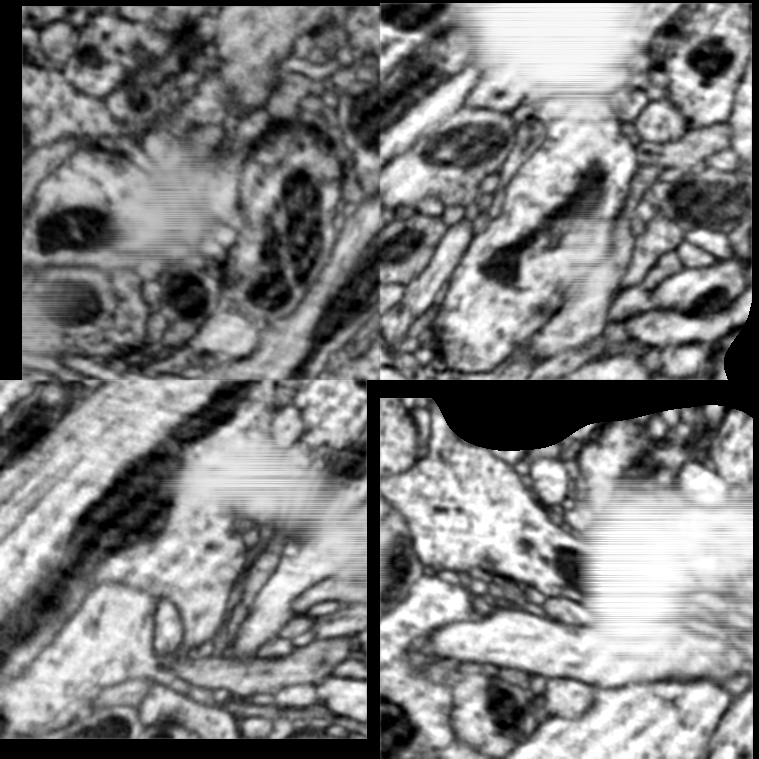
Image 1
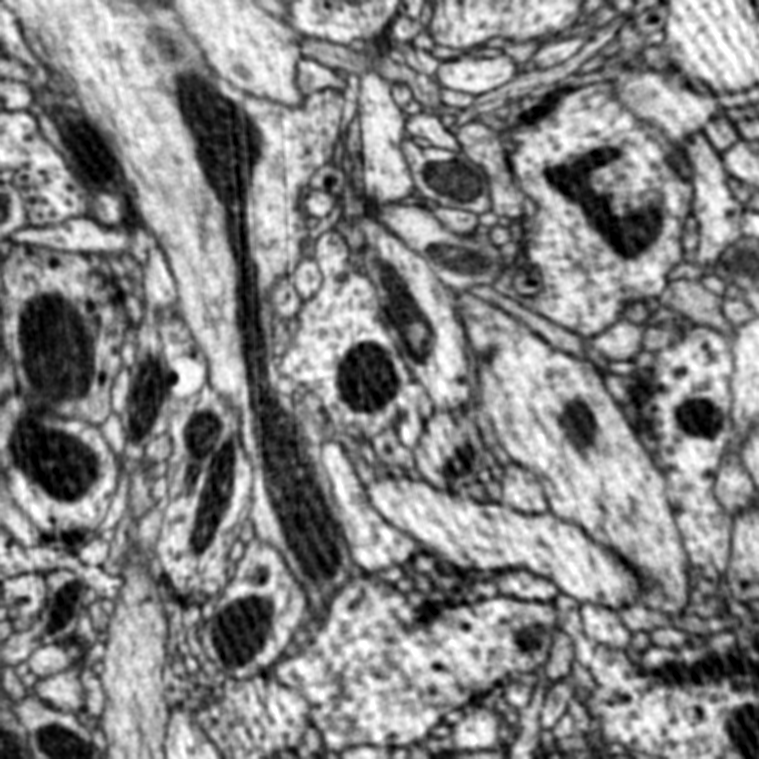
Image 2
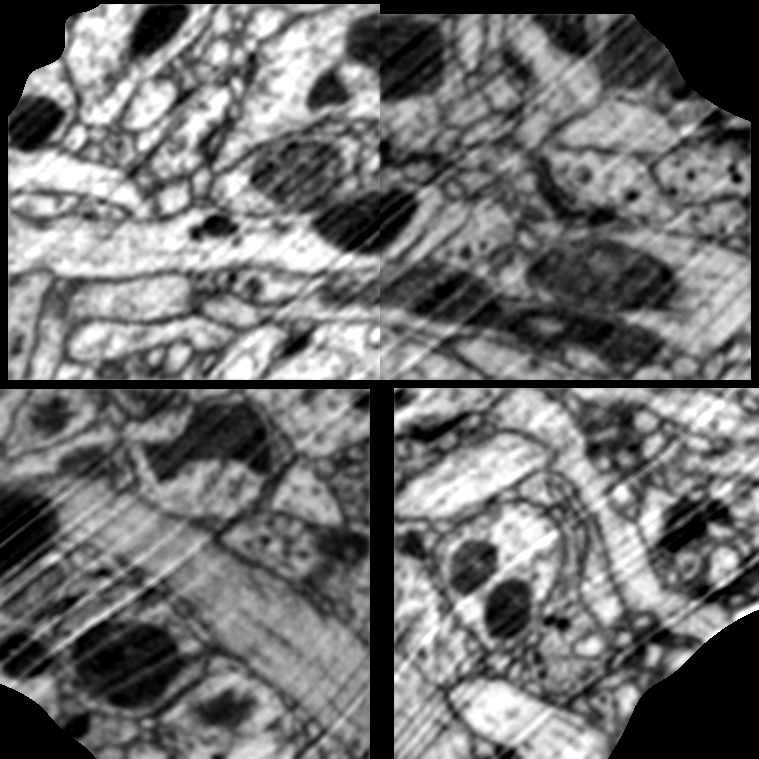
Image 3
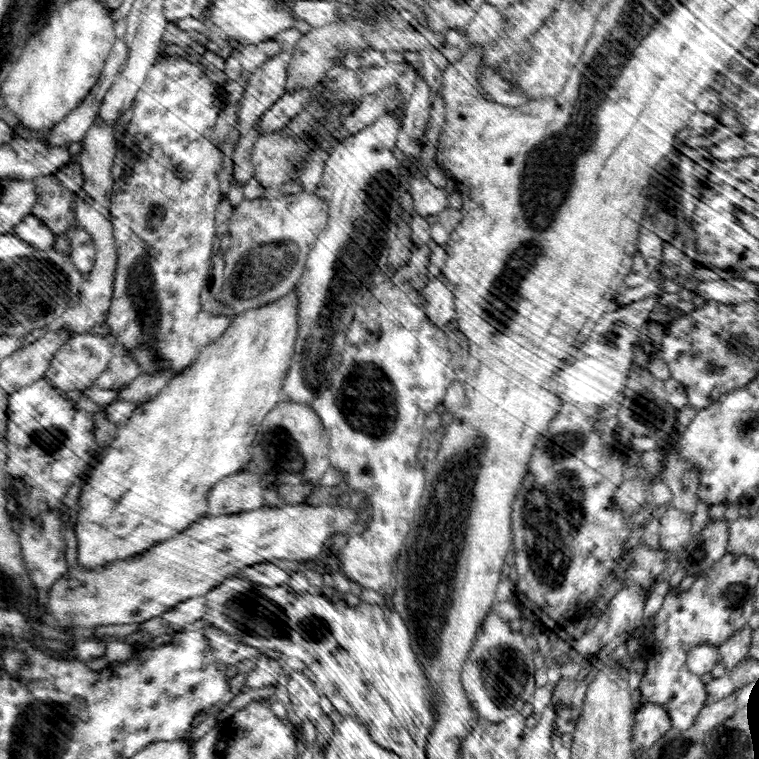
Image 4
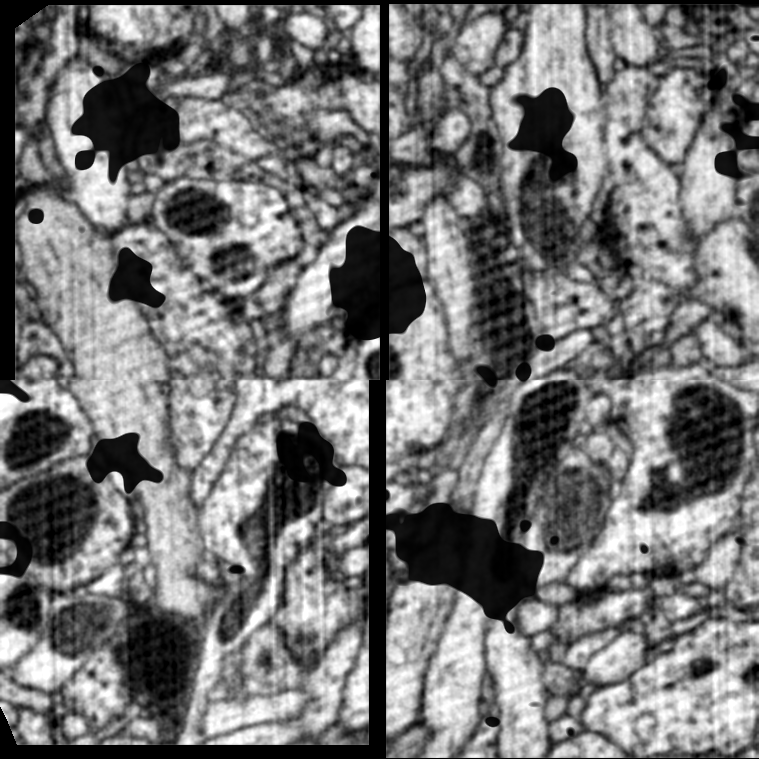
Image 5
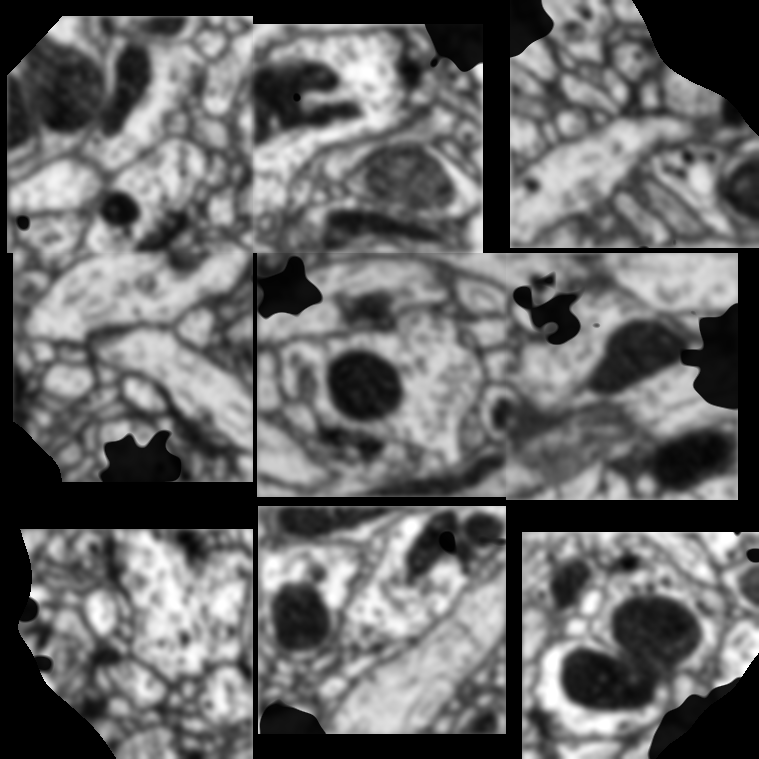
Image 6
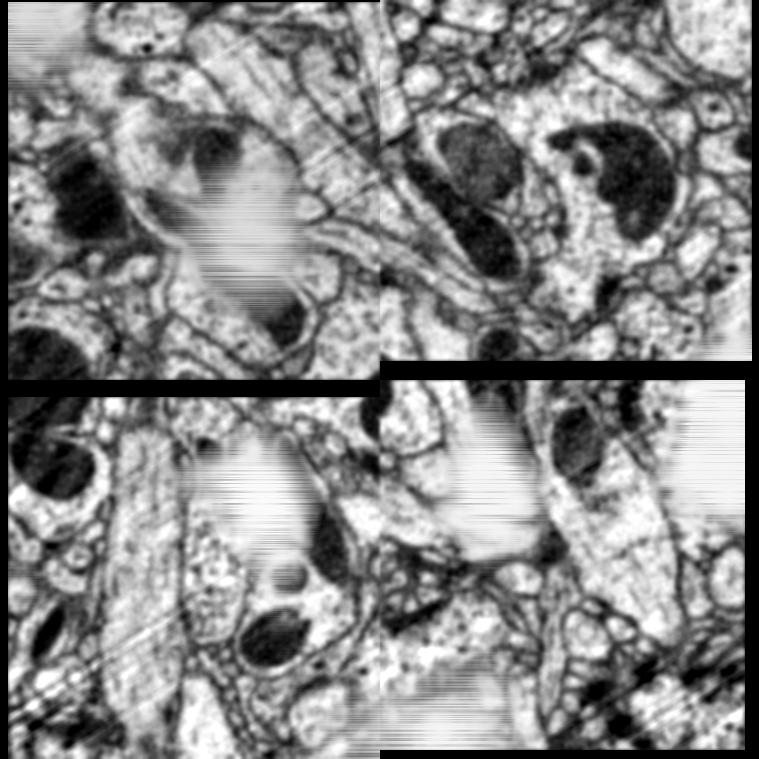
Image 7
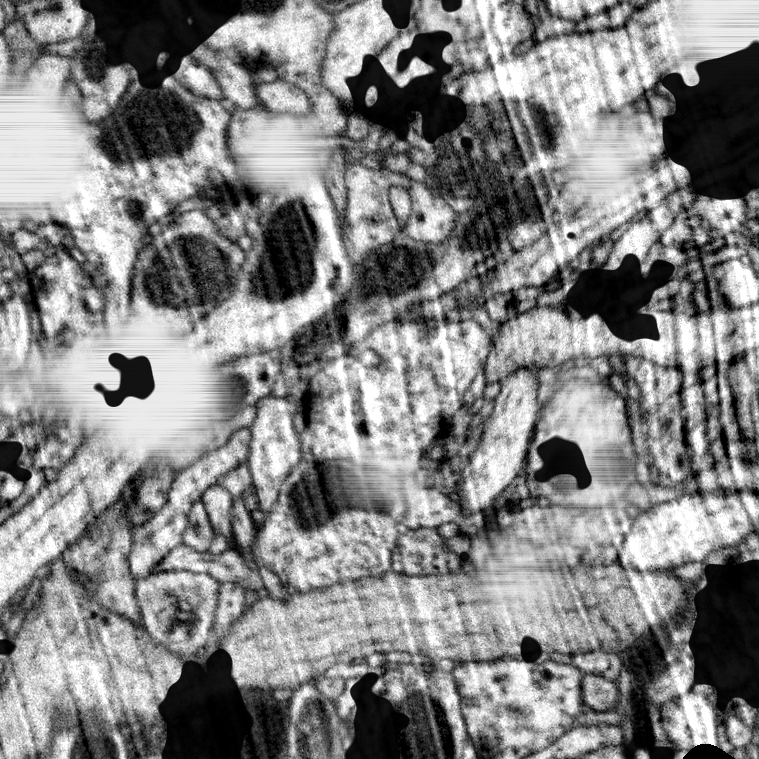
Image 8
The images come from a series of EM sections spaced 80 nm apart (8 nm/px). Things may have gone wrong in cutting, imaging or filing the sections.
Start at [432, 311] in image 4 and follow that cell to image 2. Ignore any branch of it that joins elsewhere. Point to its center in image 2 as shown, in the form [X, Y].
[308, 281]

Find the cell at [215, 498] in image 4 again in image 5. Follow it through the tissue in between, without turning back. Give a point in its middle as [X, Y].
[468, 199]

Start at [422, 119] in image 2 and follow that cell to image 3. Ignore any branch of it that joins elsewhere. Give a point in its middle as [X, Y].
[178, 196]

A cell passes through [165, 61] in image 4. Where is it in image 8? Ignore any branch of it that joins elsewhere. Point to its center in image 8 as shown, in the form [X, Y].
[121, 170]

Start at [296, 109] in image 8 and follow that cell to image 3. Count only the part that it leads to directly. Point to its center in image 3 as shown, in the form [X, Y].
[503, 95]

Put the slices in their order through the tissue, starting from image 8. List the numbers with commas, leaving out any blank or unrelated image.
8, 3, 5, 7, 6, 2, 1, 4

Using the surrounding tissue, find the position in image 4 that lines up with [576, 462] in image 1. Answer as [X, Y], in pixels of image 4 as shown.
[291, 725]

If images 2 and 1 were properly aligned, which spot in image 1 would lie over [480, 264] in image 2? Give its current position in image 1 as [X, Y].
[482, 145]

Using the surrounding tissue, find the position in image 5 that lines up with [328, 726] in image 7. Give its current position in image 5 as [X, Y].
[204, 107]

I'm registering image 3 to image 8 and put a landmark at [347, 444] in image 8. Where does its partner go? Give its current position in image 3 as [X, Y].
[282, 400]

